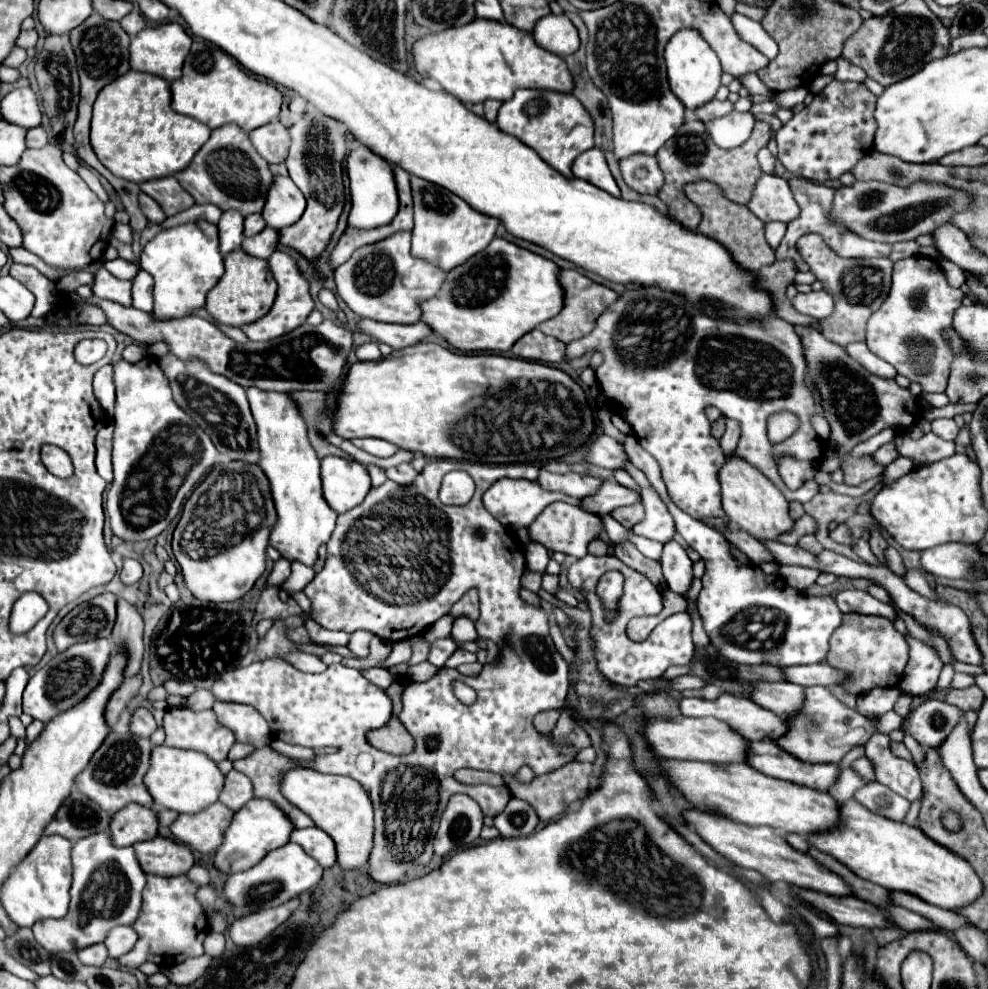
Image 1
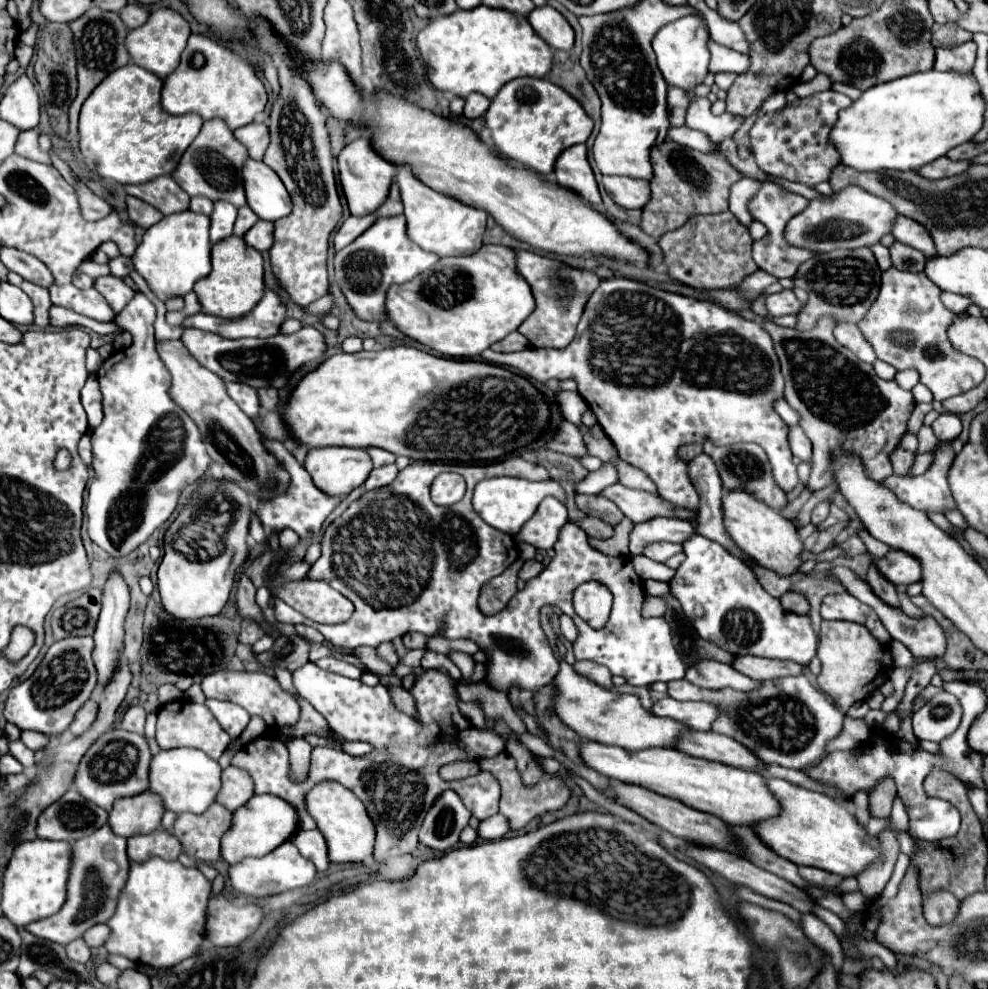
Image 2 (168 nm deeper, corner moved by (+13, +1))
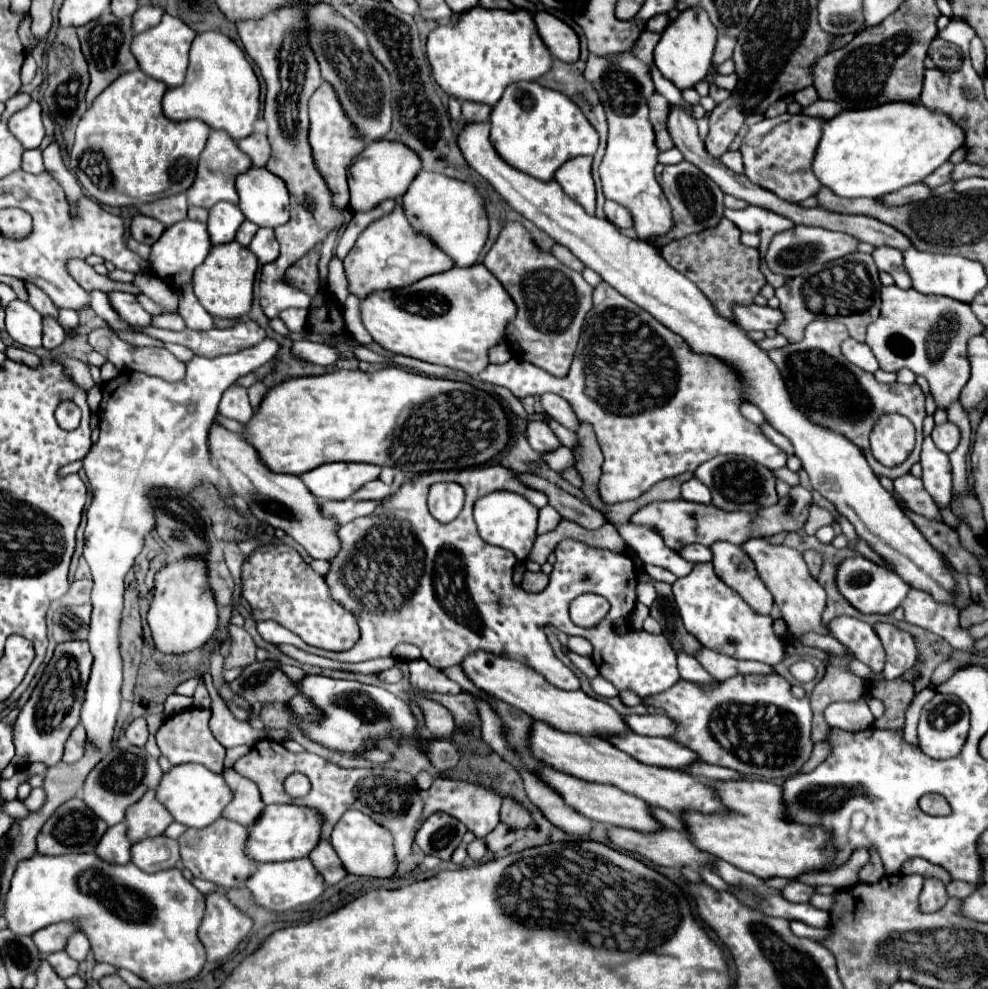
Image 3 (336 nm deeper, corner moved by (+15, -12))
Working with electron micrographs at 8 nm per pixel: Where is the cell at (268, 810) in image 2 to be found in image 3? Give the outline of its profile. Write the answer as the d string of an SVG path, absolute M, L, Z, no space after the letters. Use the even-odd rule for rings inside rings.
M295 804L265 806L261 816L257 816L255 822L249 826L245 856L249 856L249 860L255 864L301 858L315 848L315 844L319 842L319 832L321 832L321 816L309 808Z

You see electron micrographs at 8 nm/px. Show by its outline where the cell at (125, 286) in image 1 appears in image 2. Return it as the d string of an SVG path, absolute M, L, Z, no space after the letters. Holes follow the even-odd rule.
M113 275L95 279L95 289L105 297L105 301L109 303L109 307L115 313L121 313L123 307L135 297L135 291L131 287L127 287L123 279L113 277Z

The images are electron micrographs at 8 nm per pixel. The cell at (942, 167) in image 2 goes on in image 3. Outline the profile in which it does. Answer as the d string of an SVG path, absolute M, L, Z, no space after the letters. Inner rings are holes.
M917 182L917 184L911 184L911 186L905 186L893 194L887 194L883 196L881 200L887 204L887 206L901 206L905 202L917 202L917 200L925 200L933 194L933 190L925 184L925 182Z

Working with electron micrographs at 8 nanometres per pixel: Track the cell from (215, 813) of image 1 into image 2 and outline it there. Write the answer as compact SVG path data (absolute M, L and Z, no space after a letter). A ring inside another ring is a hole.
M213 803L205 813L181 813L173 825L173 835L181 841L191 859L215 863L221 859L221 837L231 829L233 813Z

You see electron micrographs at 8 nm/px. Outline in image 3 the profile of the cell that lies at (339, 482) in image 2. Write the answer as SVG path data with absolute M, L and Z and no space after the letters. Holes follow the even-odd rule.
M325 464L299 478L319 500L347 500L381 472L375 464Z

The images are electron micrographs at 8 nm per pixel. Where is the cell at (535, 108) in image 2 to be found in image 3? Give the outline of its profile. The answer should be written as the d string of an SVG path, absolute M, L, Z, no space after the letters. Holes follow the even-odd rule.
M517 82L505 90L501 102L491 112L491 140L497 154L519 172L541 182L553 178L555 170L571 158L595 154L599 136L589 120L565 98L565 94L549 90L537 82Z

